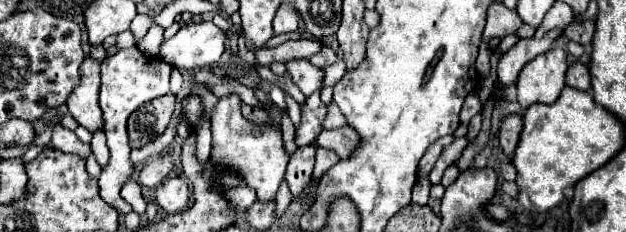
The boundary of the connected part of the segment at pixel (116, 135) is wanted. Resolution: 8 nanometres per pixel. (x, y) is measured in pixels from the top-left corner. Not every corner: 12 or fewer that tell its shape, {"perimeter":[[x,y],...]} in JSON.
{"perimeter":[[138,47],[102,61],[100,109],[110,163],[102,199],[120,197],[132,175],[126,121],[170,91],[172,67]]}

